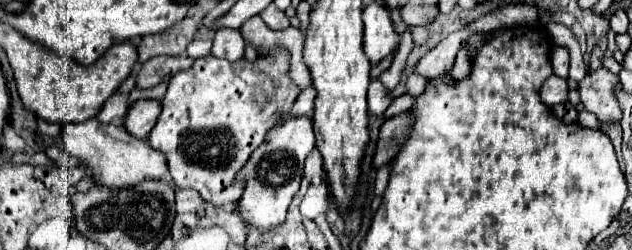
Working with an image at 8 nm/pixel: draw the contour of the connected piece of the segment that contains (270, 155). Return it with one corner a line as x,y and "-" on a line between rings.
289,118
283,126
275,126
267,132
267,140
255,150
249,158
247,166
239,170
239,182
245,184
243,196
235,202
235,212
245,222
247,228
255,228
259,232
271,232
283,226
287,208
299,192
299,184
303,178
303,164
309,152
315,146
315,136
311,128
311,120
307,118

